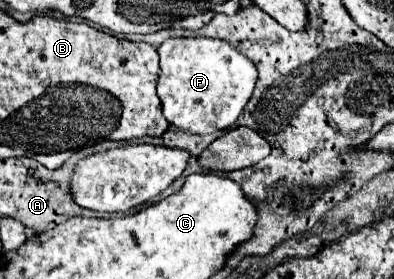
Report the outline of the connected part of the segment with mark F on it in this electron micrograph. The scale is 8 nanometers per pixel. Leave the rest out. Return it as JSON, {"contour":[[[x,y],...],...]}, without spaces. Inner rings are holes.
{"contour":[[[170,37],[156,51],[160,55],[156,93],[172,127],[206,135],[226,129],[226,125],[210,125],[210,121],[238,119],[258,79],[254,61],[230,43],[212,37]]]}

